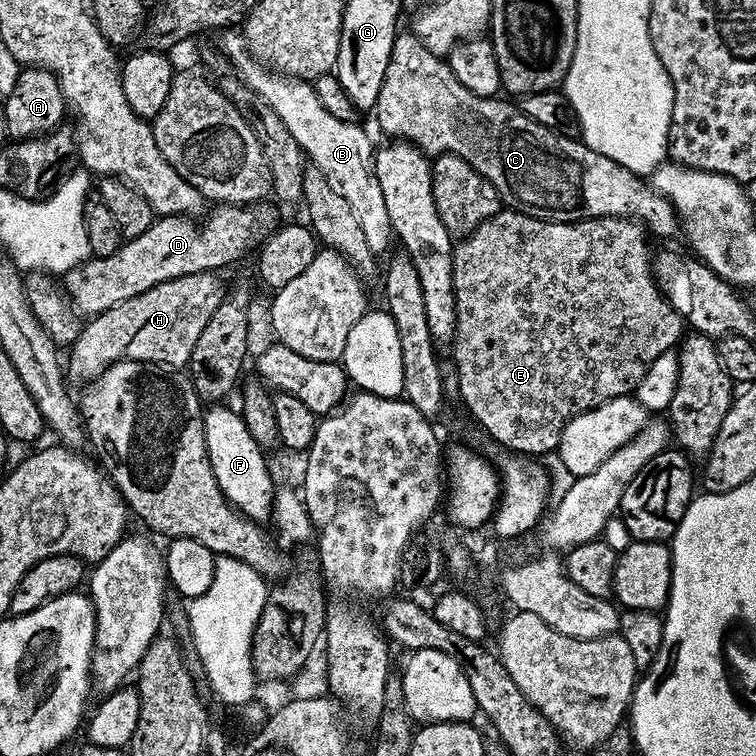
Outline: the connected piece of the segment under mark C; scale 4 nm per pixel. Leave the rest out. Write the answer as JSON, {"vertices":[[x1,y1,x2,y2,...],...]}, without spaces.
{"vertices":[[405,30,397,35,394,42,394,50,386,66,386,78,382,82,382,90,378,90,374,115,377,126,388,138,414,144,429,158,449,152,470,162,470,166,474,166,474,170,478,170,478,174,482,174,482,178,498,190,500,203,505,209,559,224,573,224,576,220,593,220,599,216,617,216,645,225,653,237,672,236,675,232,677,235,676,209,665,196,656,192,647,179,598,154,593,148,587,148,579,138,571,140,571,135,538,126,538,122,534,122,534,118,526,118,524,111,511,99,500,99,479,96,466,90,466,86,454,78,454,70,445,57,432,54,422,46,416,35]]}

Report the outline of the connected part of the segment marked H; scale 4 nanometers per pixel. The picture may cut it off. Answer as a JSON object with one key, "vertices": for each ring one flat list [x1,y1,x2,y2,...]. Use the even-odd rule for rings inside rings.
{"vertices":[[216,272,186,274,91,317,71,344,69,352,72,353,66,356,67,379,73,385,91,385,108,365,120,360,140,360,172,370,183,369,189,363,198,336,226,297,226,284,224,286,218,277]]}

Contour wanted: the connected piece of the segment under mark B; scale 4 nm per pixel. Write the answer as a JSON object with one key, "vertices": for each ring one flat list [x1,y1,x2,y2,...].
{"vertices":[[228,30,223,36,224,52,236,63,234,68,239,77,282,118,286,130,290,130,307,159,322,170,326,182,330,182,330,186,334,186,334,190,338,190,338,194,346,198,346,203,354,210,358,223,362,225,362,235,365,236,372,253,377,258,383,257,383,252,394,244,394,237,390,214,386,214,386,201,382,199,382,186,378,186,376,148,371,138,359,128,359,123,342,122,342,118,334,118,334,114,329,114,322,102,318,102,309,81,282,76,261,64,248,51,239,31]]}

